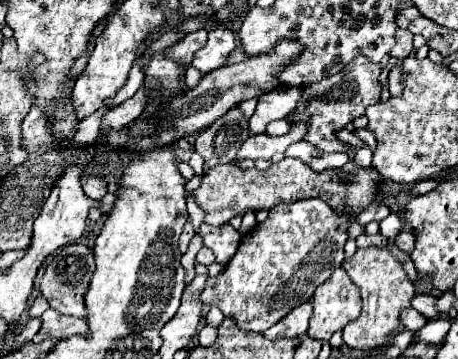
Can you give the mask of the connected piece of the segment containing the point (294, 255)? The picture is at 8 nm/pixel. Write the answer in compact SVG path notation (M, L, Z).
M298 200L276 204L264 222L256 224L240 242L234 258L218 276L210 276L200 300L218 306L224 316L236 318L238 326L264 332L284 318L294 306L312 298L316 286L324 284L344 260L344 244L352 218L338 216L324 200Z

